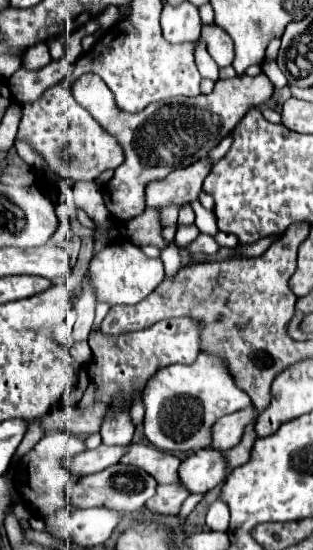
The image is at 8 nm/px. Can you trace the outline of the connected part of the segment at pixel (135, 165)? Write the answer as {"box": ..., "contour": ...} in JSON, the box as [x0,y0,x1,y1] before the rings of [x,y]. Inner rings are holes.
{"box":[74,73,274,223],"contour":[[[260,73],[258,77],[238,75],[228,81],[218,79],[210,95],[198,95],[192,99],[164,99],[160,103],[148,105],[142,113],[128,115],[114,107],[114,97],[98,75],[82,75],[74,85],[76,101],[86,107],[92,117],[98,119],[100,125],[118,139],[126,153],[126,161],[114,171],[114,177],[106,185],[106,191],[102,191],[110,215],[120,223],[128,223],[130,219],[142,215],[142,211],[146,209],[148,183],[164,179],[166,175],[170,175],[170,171],[182,167],[182,163],[196,163],[198,159],[208,155],[210,149],[214,149],[240,123],[246,111],[268,101],[272,91],[274,89],[270,85],[270,79],[264,73]]]}

